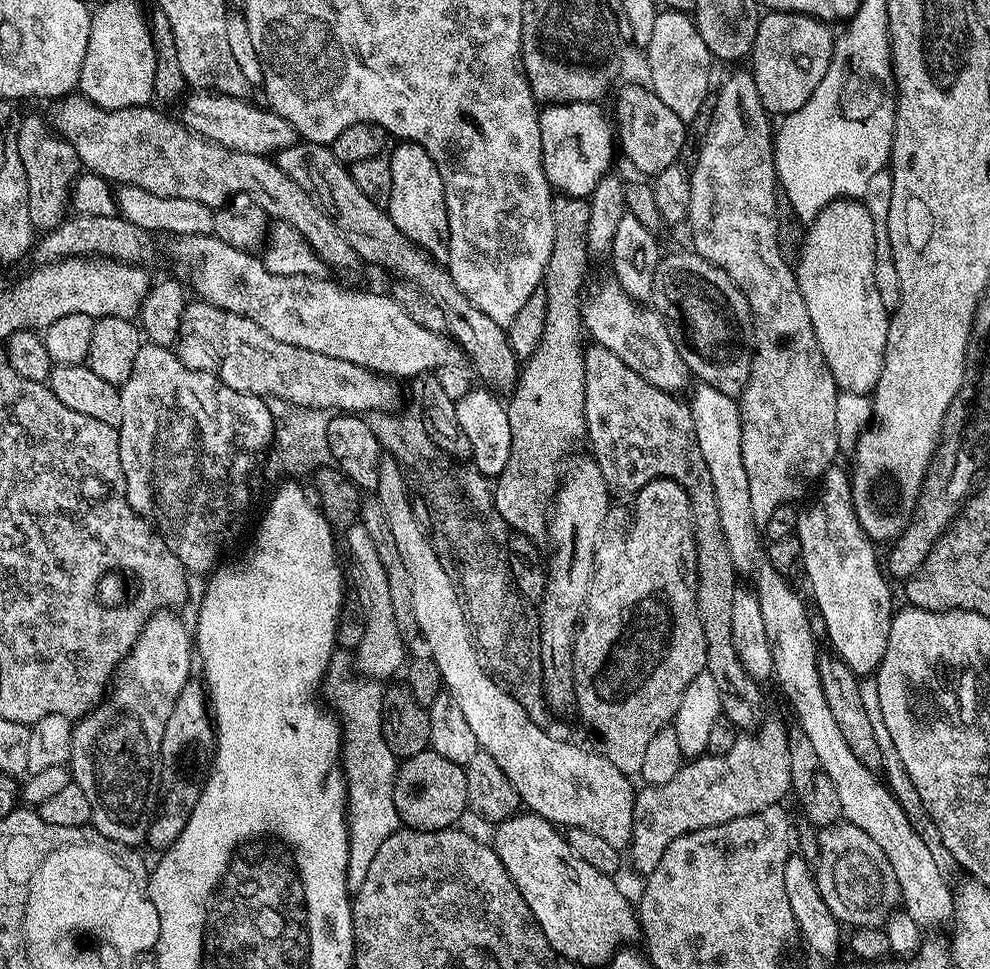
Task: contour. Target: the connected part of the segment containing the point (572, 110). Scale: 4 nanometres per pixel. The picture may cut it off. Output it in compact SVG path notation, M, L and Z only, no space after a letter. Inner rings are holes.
M592 102L553 104L540 112L544 174L549 185L568 198L591 197L597 182L609 171L608 128L596 107Z

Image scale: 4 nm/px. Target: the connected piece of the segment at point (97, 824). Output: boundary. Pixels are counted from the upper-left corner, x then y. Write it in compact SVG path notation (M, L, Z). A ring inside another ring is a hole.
M172 610L155 612L116 668L106 698L101 699L92 711L84 713L73 723L70 761L73 781L80 787L82 794L86 794L86 802L90 802L91 827L97 828L103 836L114 842L129 846L145 843L148 828L152 824L154 805L158 800L162 734L166 734L166 722L170 722L178 694L190 683L188 671L192 664L194 668L194 644L183 619Z

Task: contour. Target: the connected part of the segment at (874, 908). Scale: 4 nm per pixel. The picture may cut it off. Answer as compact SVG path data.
M837 822L819 829L820 857L814 862L816 889L824 899L824 905L832 911L832 917L849 929L883 929L901 903L898 878L894 878L894 866L882 854L878 842L870 838L858 826Z

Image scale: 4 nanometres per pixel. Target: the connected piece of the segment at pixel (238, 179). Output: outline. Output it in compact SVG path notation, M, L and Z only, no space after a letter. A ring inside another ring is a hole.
M69 94L59 101L60 104L50 115L51 127L66 142L74 146L81 165L89 173L96 173L104 180L115 182L117 185L133 184L150 194L158 194L158 198L190 198L194 202L212 206L223 206L234 196L249 196L273 221L282 221L282 214L270 208L280 208L280 200L305 200L308 195L302 187L288 176L287 171L267 156L258 154L238 153L231 148L196 135L184 126L183 123L167 120L160 112L155 112L152 106L138 108L119 108L107 112L97 104L91 104L79 94Z

